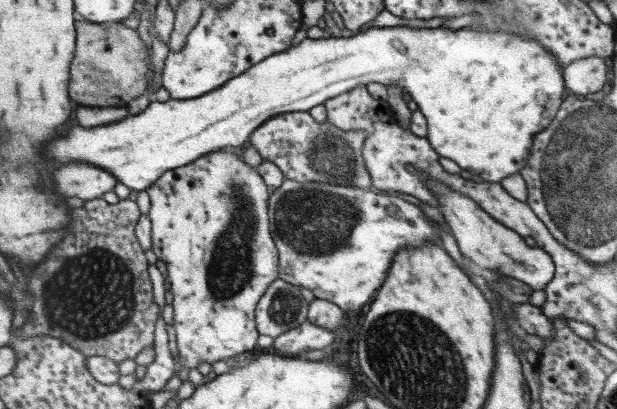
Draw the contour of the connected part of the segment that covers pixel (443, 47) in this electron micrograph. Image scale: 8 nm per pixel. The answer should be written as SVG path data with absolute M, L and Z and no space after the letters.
M395 26L395 28L369 28L364 32L354 32L350 38L321 38L319 40L311 40L305 38L296 46L292 46L289 50L275 56L265 59L263 62L252 66L244 74L233 78L227 85L221 86L220 89L213 90L212 93L204 94L199 98L187 100L175 100L169 98L168 101L158 102L153 100L152 103L141 114L129 115L127 118L107 124L107 126L93 126L93 128L85 128L85 126L73 126L69 128L67 134L61 134L59 138L53 140L53 146L47 146L47 158L57 160L57 162L89 162L95 164L99 168L108 170L114 174L121 183L126 185L130 190L134 191L149 191L150 188L169 170L179 168L180 166L187 166L192 162L199 161L207 154L217 153L219 151L235 150L239 151L246 147L252 138L252 134L260 128L264 122L277 115L289 112L307 112L319 104L325 104L330 98L340 96L357 89L357 87L366 87L371 83L379 83L387 88L395 85L411 96L411 99L418 105L420 112L429 120L428 133L429 142L433 148L437 148L439 156L445 156L449 160L455 160L456 164L464 171L471 174L478 175L483 181L500 183L506 178L510 178L514 174L521 173L528 165L529 157L531 157L531 150L533 149L535 136L537 133L543 132L549 128L552 118L556 116L556 112L562 104L563 98L563 76L562 70L553 58L553 54L549 56L549 50L543 48L543 44L539 44L535 38L525 38L525 36L517 36L505 30L449 30L449 28L409 28L409 26Z

